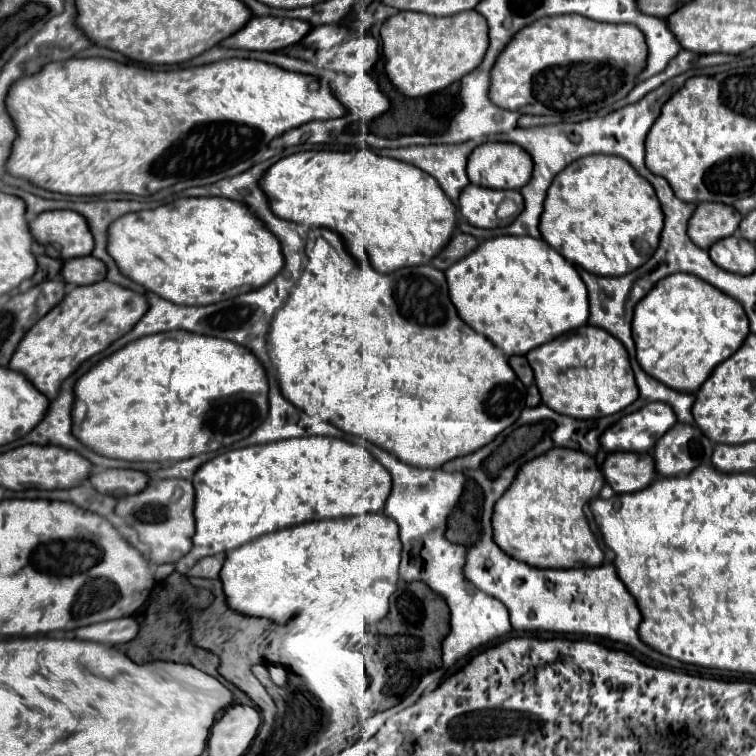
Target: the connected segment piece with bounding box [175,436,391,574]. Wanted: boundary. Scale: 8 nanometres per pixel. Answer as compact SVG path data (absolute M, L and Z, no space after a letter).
M309 436L223 452L213 460L205 462L195 472L193 486L197 530L193 536L191 552L175 564L175 572L179 574L187 574L187 570L205 556L235 550L241 544L279 528L323 518L343 518L367 512L381 512L391 492L391 476L375 458L369 458L369 452L363 446L329 436Z

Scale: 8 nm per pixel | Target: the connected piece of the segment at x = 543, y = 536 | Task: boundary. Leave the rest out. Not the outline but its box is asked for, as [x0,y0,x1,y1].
[491,448,605,568]

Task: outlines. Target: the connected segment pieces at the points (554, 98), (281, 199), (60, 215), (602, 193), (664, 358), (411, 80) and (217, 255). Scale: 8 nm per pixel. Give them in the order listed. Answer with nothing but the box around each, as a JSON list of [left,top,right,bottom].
[[491,14,645,118],[259,148,457,274],[29,210,93,260],[539,156,663,276],[631,274,749,392],[381,10,489,98],[107,196,283,306]]

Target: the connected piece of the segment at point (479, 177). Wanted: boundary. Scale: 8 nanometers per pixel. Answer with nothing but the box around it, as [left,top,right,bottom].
[467,142,531,190]

